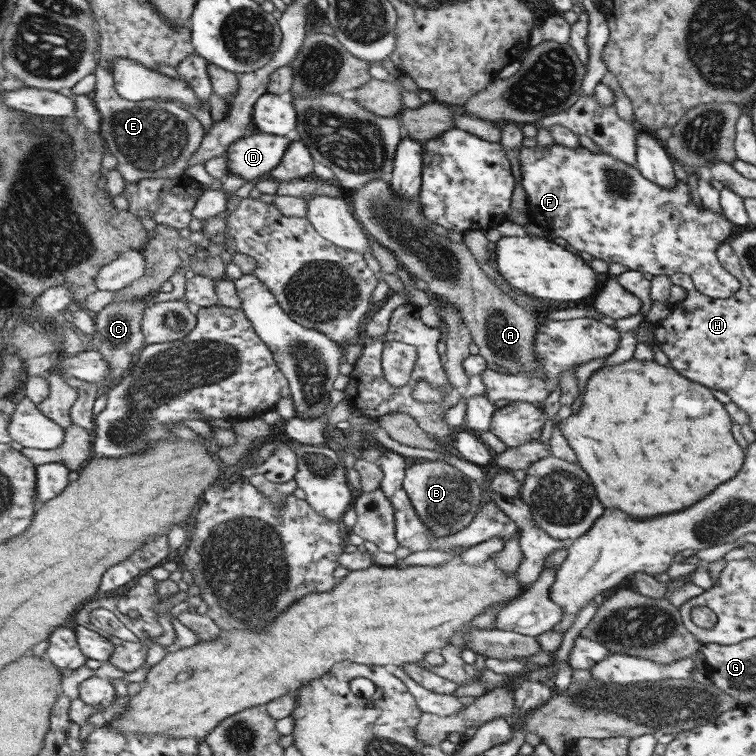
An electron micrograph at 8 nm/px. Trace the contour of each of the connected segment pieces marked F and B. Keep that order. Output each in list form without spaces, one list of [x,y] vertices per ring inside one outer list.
[[[554,142],[550,147],[536,145],[532,148],[523,147],[519,154],[519,162],[521,163],[520,170],[522,175],[522,186],[525,188],[528,200],[528,213],[527,216],[531,218],[541,230],[554,234],[558,241],[564,243],[568,248],[575,251],[590,253],[592,258],[599,258],[604,260],[608,264],[619,263],[624,264],[627,268],[635,270],[637,272],[647,272],[652,276],[671,276],[676,272],[686,274],[690,276],[693,282],[694,289],[698,290],[702,295],[715,299],[727,299],[740,287],[739,281],[731,276],[721,265],[717,252],[718,246],[734,235],[735,225],[731,224],[727,217],[719,211],[710,211],[703,205],[695,204],[691,201],[688,192],[688,186],[686,182],[676,180],[676,183],[672,186],[672,189],[666,189],[660,187],[657,183],[651,182],[645,178],[641,171],[631,164],[618,159],[615,155],[612,155],[609,151],[600,151],[595,153],[591,152],[589,148],[579,147],[571,148],[557,142]]]
[[[414,462],[407,469],[405,478],[403,484],[415,506],[415,511],[436,538],[451,536],[465,530],[475,520],[486,502],[486,495],[478,482],[447,462]]]

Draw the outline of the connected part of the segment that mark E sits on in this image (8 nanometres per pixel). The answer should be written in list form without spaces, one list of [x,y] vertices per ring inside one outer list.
[[[101,64],[97,65],[94,76],[96,88],[92,96],[102,116],[99,133],[105,138],[108,150],[117,158],[116,168],[126,182],[182,176],[190,158],[206,137],[203,124],[173,101],[150,99],[135,102],[122,98],[116,90],[114,74]]]

